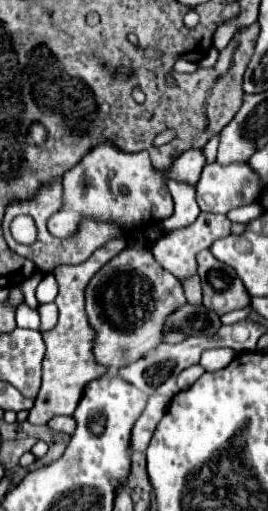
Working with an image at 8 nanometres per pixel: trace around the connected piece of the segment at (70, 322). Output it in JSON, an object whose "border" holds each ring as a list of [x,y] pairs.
{"border":[[[129,233],[119,235],[115,241],[105,243],[87,261],[83,261],[79,265],[59,265],[54,269],[53,275],[59,283],[59,295],[55,297],[55,305],[59,307],[59,323],[55,325],[55,329],[43,333],[47,353],[45,353],[45,361],[43,361],[43,385],[35,399],[33,409],[29,411],[29,421],[33,425],[45,425],[55,415],[73,415],[73,411],[81,399],[81,391],[89,383],[89,379],[97,379],[105,371],[109,371],[107,367],[101,367],[91,353],[95,333],[87,323],[87,315],[85,315],[85,307],[83,307],[83,293],[85,293],[85,283],[91,279],[93,271],[97,271],[97,267],[105,265],[113,255],[117,255],[117,251],[125,249],[127,237],[129,237]]]}

